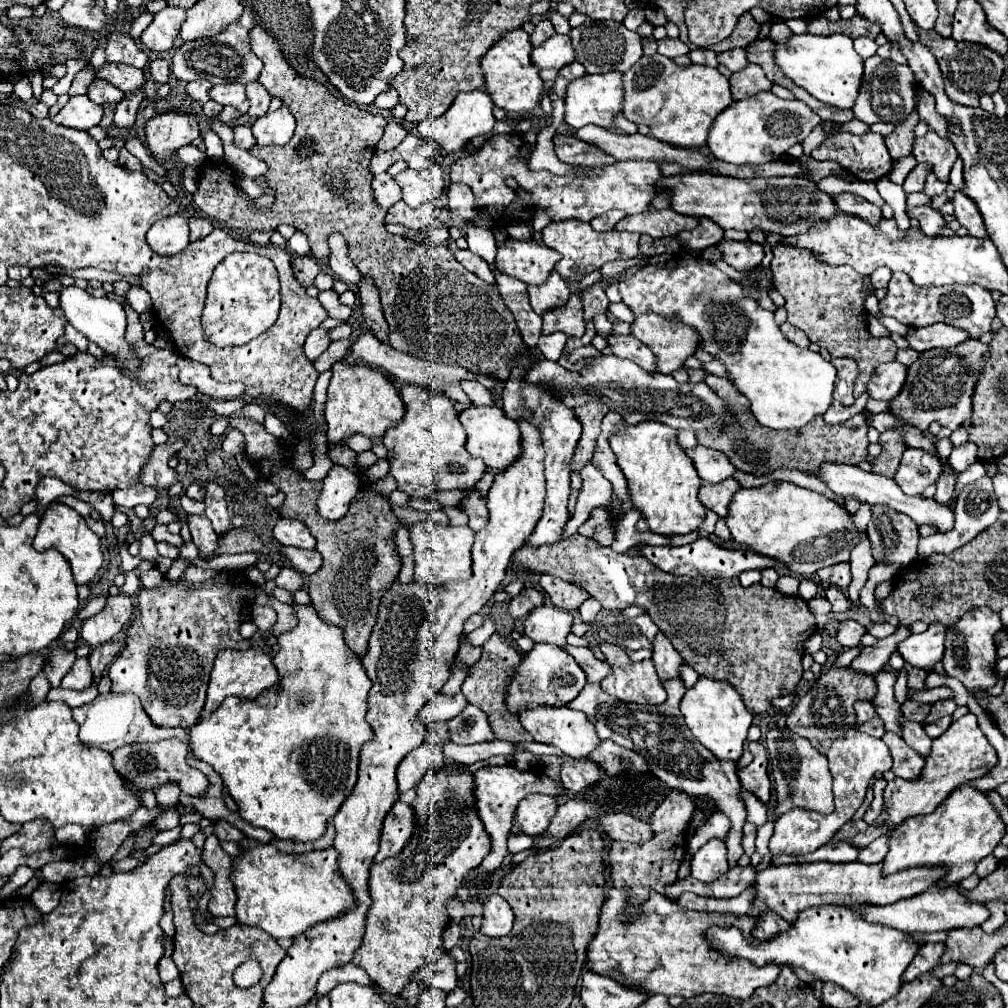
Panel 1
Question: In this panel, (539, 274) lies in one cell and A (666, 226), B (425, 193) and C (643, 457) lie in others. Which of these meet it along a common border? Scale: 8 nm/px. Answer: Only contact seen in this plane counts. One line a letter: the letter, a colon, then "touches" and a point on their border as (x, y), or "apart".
A: apart
B: apart
C: apart

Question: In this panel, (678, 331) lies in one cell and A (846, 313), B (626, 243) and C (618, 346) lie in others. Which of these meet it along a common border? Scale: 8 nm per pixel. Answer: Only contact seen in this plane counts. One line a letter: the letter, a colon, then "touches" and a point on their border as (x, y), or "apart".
A: apart
B: apart
C: touches (647, 348)

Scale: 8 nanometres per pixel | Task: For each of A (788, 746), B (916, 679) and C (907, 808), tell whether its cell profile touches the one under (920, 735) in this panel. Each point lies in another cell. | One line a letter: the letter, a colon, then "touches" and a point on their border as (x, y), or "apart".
A: apart
B: apart
C: touches (930, 749)

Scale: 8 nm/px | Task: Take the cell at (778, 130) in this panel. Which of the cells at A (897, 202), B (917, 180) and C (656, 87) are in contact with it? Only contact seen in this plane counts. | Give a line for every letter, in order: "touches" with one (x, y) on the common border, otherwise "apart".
A: apart
B: apart
C: touches (715, 119)

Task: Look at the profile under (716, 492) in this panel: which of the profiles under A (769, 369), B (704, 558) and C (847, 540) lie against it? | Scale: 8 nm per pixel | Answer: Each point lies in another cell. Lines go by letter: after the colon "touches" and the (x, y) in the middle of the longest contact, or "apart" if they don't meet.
A: apart
B: apart
C: touches (731, 501)

